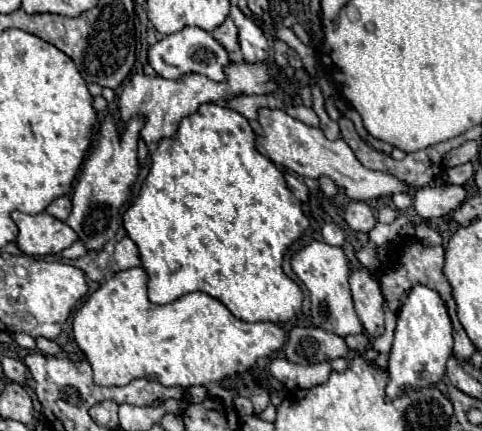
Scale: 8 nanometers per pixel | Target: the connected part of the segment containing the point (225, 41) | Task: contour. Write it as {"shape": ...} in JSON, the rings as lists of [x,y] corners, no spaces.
{"shape":[[[227,18],[219,28],[215,28],[213,38],[217,38],[217,42],[221,42],[225,46],[225,50],[229,50],[229,58],[233,62],[241,60],[241,52],[239,52],[239,40],[237,40],[237,28],[231,22],[231,18]]]}

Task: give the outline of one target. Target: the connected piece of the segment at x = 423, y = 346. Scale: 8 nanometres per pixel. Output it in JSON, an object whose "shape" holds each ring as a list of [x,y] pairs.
{"shape":[[[413,286],[399,308],[395,340],[389,354],[389,384],[387,384],[387,400],[397,398],[401,392],[409,388],[425,388],[437,384],[445,374],[447,358],[453,352],[453,326],[447,314],[447,306],[441,300],[441,294],[429,286]]]}

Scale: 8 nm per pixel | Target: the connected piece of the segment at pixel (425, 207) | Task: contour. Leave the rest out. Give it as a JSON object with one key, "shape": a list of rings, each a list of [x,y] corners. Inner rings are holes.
{"shape":[[[455,184],[445,186],[425,186],[419,188],[413,198],[413,208],[421,218],[433,220],[451,214],[465,200],[465,188]]]}

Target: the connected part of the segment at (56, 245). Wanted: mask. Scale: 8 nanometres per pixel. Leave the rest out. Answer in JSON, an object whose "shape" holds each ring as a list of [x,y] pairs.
{"shape":[[[13,212],[11,216],[19,226],[17,246],[21,248],[21,252],[29,256],[59,254],[77,240],[77,232],[71,226],[67,226],[65,222],[57,220],[47,212],[33,216],[23,212]]]}

